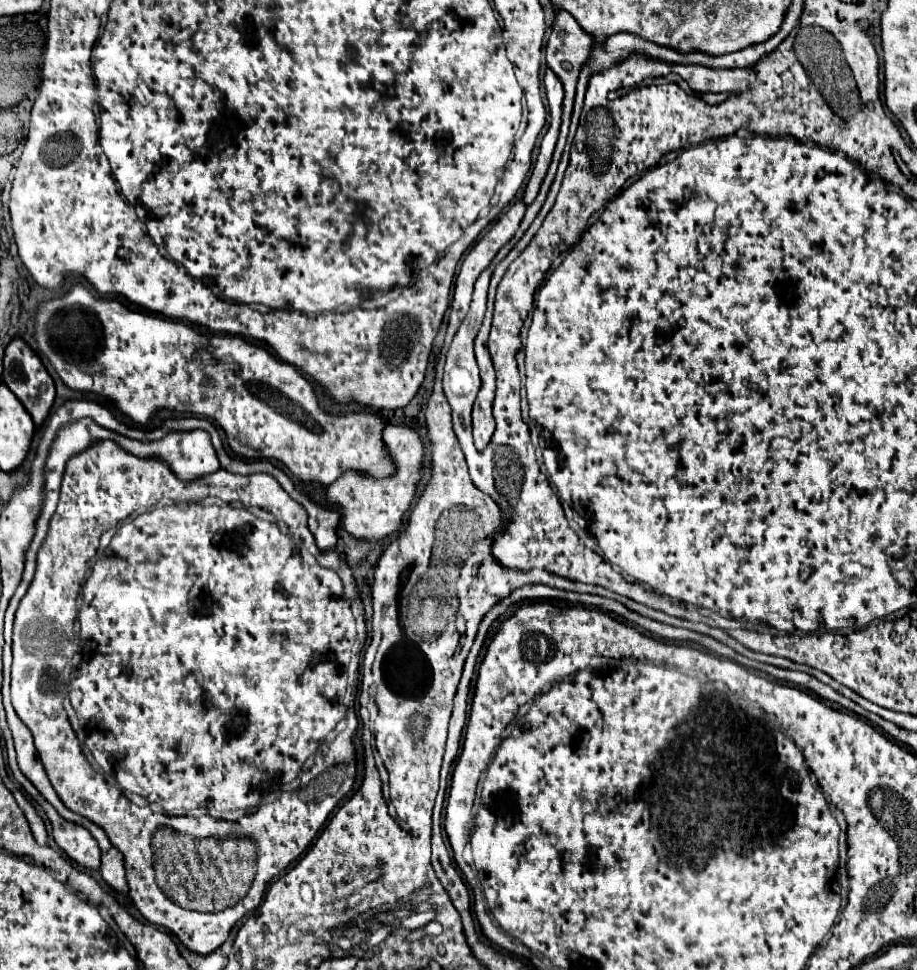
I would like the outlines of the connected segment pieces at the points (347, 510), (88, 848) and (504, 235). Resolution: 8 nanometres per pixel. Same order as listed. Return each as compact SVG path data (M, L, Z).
M387 425L383 431L383 441L397 463L397 471L389 479L371 479L359 471L345 471L329 489L327 505L341 513L341 529L363 541L381 541L403 529L405 513L415 497L417 483L423 475L425 449L417 431L405 425Z
M23 787L45 811L45 815L49 817L51 825L53 825L53 837L55 843L79 865L87 867L87 869L99 869L99 847L97 841L93 839L93 835L75 823L65 821L43 797L39 791L29 791L29 787Z
M517 199L509 205L505 213L499 215L499 219L487 229L487 233L475 243L475 247L467 253L465 261L461 263L459 275L455 279L455 289L453 289L453 303L459 305L465 303L469 311L471 303L471 293L473 293L473 283L481 275L481 271L491 263L491 259L497 255L497 251L513 237L517 231L521 219L525 213L525 203L523 199Z

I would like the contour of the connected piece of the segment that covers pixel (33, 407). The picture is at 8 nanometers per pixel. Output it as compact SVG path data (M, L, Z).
M13 339L7 349L5 349L5 359L3 359L3 383L15 393L15 397L23 403L23 407L27 409L27 413L31 415L35 427L39 429L43 425L43 421L47 419L51 405L55 401L55 385L53 379L49 377L49 373L45 371L43 363L39 361L39 357L35 355L35 351L29 349L29 345L23 339Z

